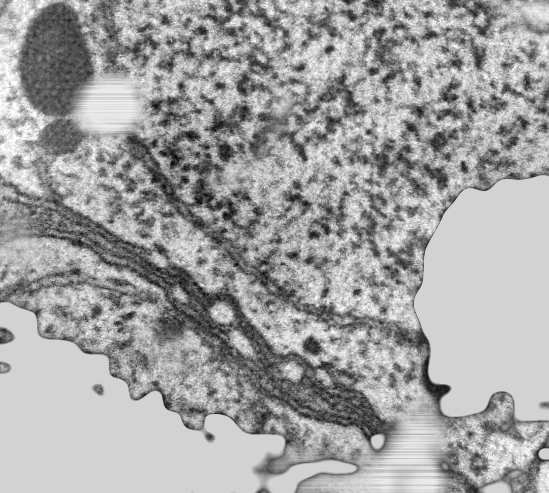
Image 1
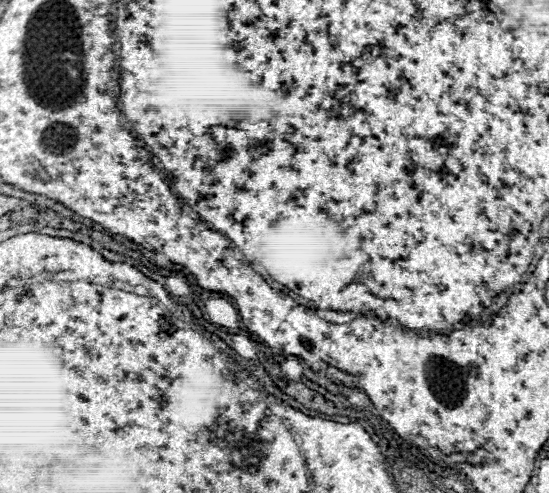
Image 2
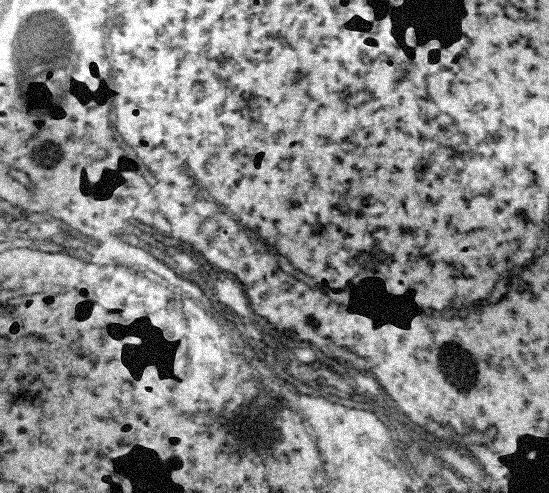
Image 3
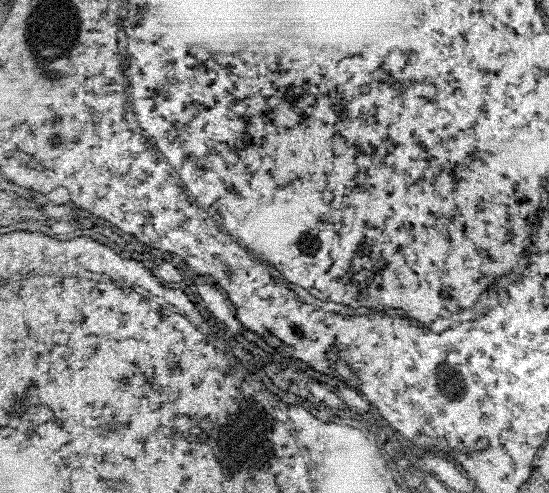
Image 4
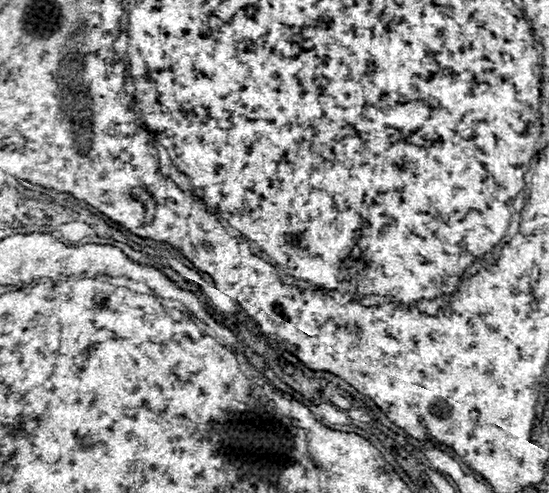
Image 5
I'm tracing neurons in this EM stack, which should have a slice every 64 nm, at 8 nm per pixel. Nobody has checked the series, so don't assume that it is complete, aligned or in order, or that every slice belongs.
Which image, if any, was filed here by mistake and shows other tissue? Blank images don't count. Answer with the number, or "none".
none

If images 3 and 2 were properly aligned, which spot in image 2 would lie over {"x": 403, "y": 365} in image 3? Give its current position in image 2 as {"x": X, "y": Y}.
{"x": 393, "y": 380}

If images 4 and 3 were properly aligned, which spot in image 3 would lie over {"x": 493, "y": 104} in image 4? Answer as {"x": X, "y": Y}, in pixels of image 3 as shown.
{"x": 503, "y": 89}

